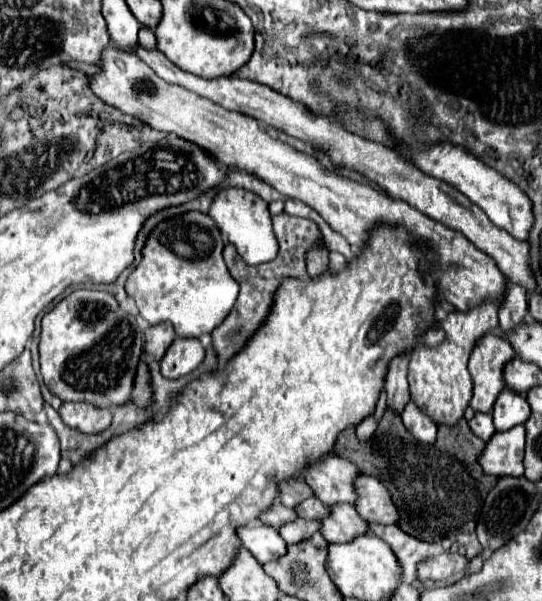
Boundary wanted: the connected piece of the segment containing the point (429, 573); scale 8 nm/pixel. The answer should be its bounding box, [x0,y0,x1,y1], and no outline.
[419,551,469,581]

